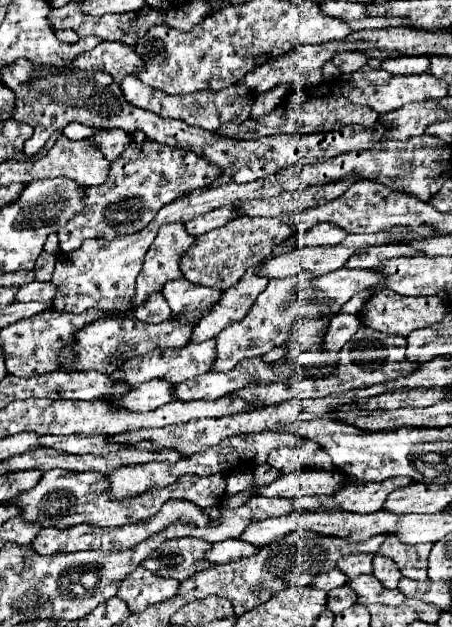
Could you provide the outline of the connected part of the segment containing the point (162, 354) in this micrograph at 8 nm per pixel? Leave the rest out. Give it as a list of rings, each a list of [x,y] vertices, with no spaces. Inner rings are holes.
[[[206,340],[202,344],[188,344],[184,346],[182,350],[170,350],[170,348],[156,348],[144,356],[136,356],[132,360],[126,360],[124,366],[120,366],[120,370],[116,370],[116,374],[112,374],[110,378],[114,382],[124,382],[128,384],[132,390],[136,386],[140,386],[142,382],[148,382],[152,378],[160,378],[160,380],[166,380],[170,384],[180,384],[184,380],[190,380],[198,374],[204,374],[210,370],[212,362],[216,358],[216,344],[214,340]]]

